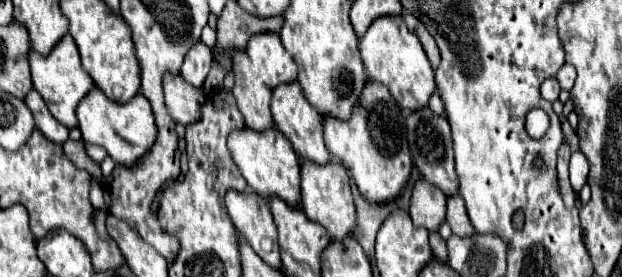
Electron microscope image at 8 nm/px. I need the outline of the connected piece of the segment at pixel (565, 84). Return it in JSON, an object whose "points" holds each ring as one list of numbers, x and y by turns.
{"points":[[564,63,564,65,560,67,558,75,556,75,556,79,558,79,558,83,560,83,560,87,562,87,564,91,570,91,570,89,572,89,574,77,576,77,576,73,574,73,572,65,568,65,568,63]]}

